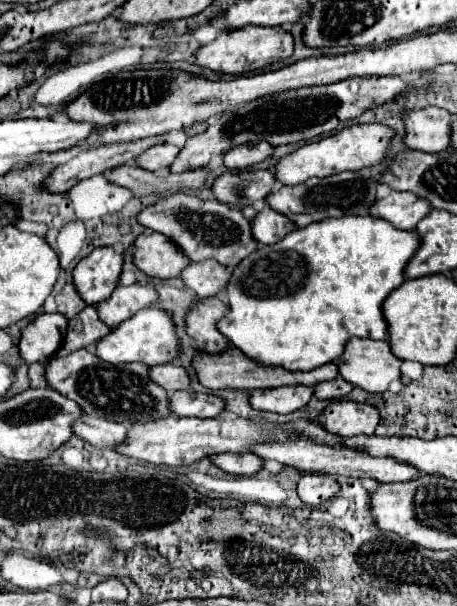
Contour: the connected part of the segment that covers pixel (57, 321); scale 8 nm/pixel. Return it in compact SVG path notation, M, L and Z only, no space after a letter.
M38 314L34 322L26 324L20 330L18 350L20 356L32 364L44 364L60 346L62 336L66 332L66 316L62 314Z

